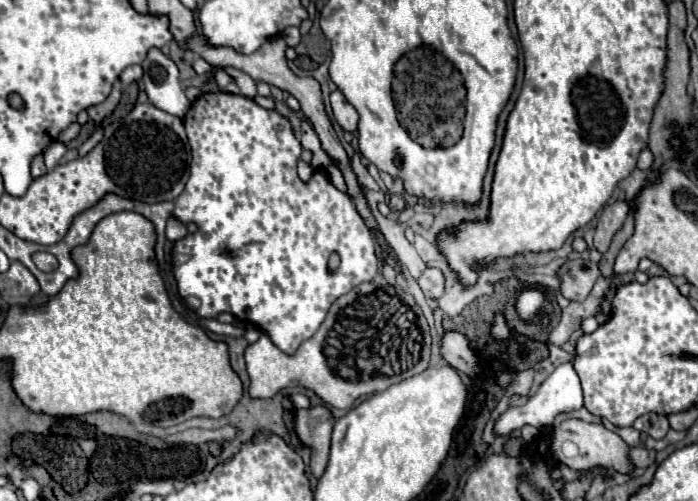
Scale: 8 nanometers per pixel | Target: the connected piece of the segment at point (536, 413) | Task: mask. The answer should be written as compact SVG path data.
M571 362L567 364L561 364L539 388L539 392L535 396L531 396L527 400L527 404L519 406L519 408L509 408L507 412L503 412L495 424L493 424L493 432L495 436L509 436L511 432L523 428L523 426L535 426L539 428L541 432L549 430L553 426L553 418L559 414L559 412L571 412L571 410L579 410L583 406L583 392L581 392L581 384L579 384L579 378L577 378L577 372L573 370Z

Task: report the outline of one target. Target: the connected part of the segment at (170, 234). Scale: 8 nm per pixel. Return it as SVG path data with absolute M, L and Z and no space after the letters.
M171 216L171 218L167 220L167 238L169 238L171 242L175 242L175 240L183 238L185 234L187 234L185 224L183 224L183 222L179 222L175 216Z

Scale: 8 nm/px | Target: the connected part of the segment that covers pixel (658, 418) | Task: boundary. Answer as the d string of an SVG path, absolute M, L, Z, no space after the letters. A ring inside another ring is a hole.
M645 414L645 416L635 420L633 428L639 430L639 432L645 432L651 438L663 438L667 434L667 430L669 430L669 424L667 424L667 416Z

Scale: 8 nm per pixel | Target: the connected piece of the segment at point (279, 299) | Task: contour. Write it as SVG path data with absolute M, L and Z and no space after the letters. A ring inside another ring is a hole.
M209 92L209 94L201 94L193 102L193 106L189 108L189 112L183 118L183 124L185 124L189 146L191 146L191 174L189 174L189 180L187 180L183 194L177 198L177 218L179 220L193 220L197 224L197 230L193 234L187 234L183 240L175 242L173 250L171 250L173 274L177 280L179 296L201 318L217 318L221 312L231 312L237 318L243 318L243 320L257 324L271 338L271 342L277 348L281 348L281 352L293 354L305 340L309 340L317 332L317 328L325 320L329 306L339 296L343 296L345 292L349 292L353 286L357 286L361 282L375 280L375 276L379 272L379 260L375 254L375 238L369 232L369 228L365 226L359 212L355 210L349 194L337 190L325 170L315 170L309 182L303 182L297 176L297 158L301 154L301 144L293 132L291 122L283 114L279 114L277 110L261 108L257 102L253 102L251 98L245 98L245 96L225 94L225 92ZM331 252L337 252L341 256L341 266L335 272L331 272L327 268L327 258Z

